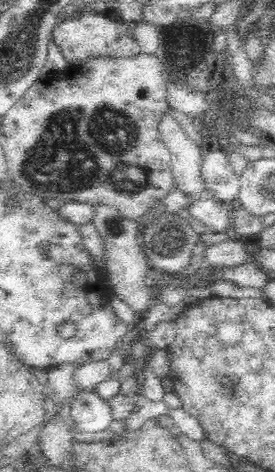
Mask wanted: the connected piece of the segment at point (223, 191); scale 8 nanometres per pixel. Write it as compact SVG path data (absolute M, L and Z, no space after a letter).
M209 148L204 152L202 174L206 181L207 192L211 193L217 202L230 207L239 197L240 176L226 155L226 150Z

